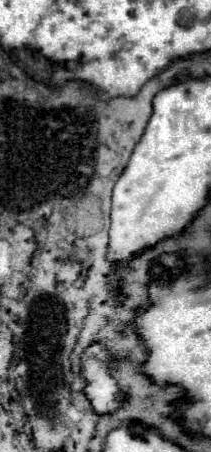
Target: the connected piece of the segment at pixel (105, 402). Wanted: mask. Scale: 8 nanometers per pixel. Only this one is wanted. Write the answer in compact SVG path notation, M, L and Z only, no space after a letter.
M103 343L91 345L83 357L83 377L87 379L85 393L91 399L91 405L97 413L107 413L115 409L115 399L119 395L119 387L115 379L107 371L109 353Z

